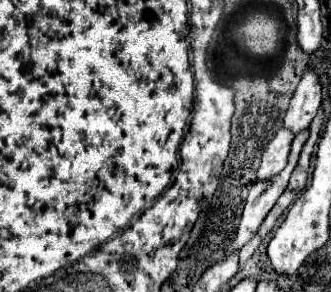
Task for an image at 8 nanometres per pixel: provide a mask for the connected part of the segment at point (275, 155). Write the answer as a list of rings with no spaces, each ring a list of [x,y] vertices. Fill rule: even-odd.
[[[281,127],[275,137],[265,145],[265,151],[261,155],[261,165],[257,169],[257,179],[269,179],[277,175],[285,165],[289,157],[289,147],[293,141],[293,133],[285,127]]]

